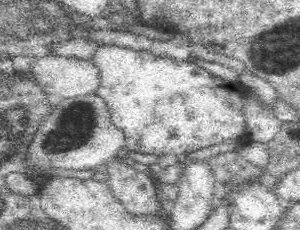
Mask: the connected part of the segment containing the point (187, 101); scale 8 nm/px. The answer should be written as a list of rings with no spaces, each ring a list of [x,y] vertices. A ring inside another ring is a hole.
[[[114,45],[98,47],[92,61],[100,67],[102,77],[97,95],[106,101],[116,127],[124,130],[125,145],[131,151],[155,155],[158,159],[165,155],[182,158],[191,151],[208,149],[224,141],[243,143],[250,138],[251,114],[247,113],[246,105],[262,104],[262,99],[256,90],[240,79],[230,83],[190,61],[157,57],[148,51],[133,51]]]

